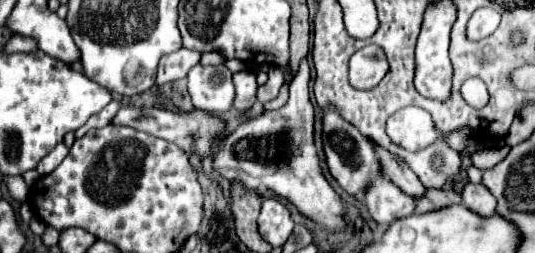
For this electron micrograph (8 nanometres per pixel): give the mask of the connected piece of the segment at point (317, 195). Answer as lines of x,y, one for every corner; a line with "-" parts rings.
306,57
300,61
290,83
288,103
278,111
240,123
236,131
220,139
218,147
220,151
214,157
214,169
220,171
222,177
242,183
248,191
270,189
276,197
290,201
302,217
308,217
326,231
344,231
346,207
326,181
314,145
314,107
310,101
310,67

